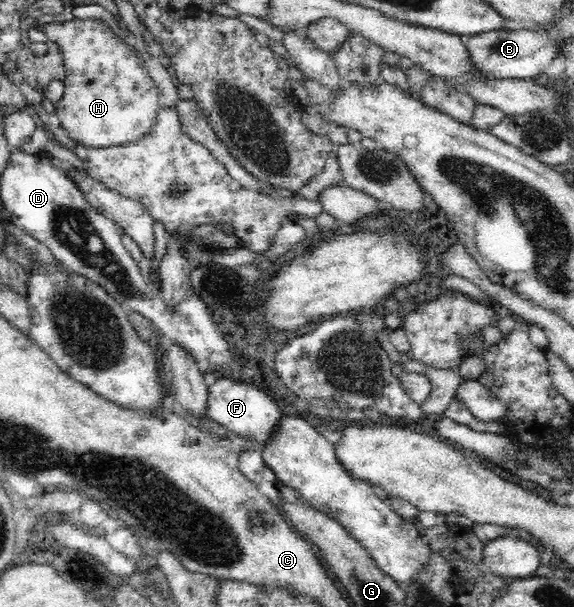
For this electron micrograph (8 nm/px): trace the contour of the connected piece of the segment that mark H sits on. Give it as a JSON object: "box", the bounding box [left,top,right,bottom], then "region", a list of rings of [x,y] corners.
{"box":[43,19,159,147],"region":[[[73,19],[43,26],[51,46],[58,46],[66,69],[65,91],[57,102],[57,115],[76,145],[115,147],[147,135],[159,113],[157,83],[145,71],[134,47],[115,35],[101,19]]]}

